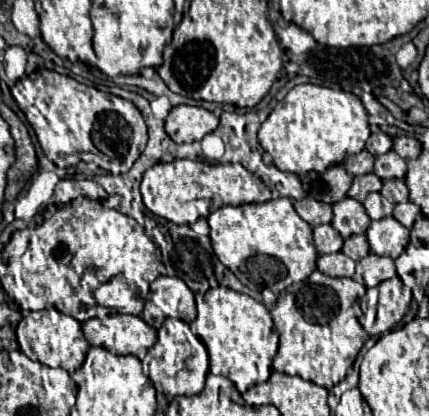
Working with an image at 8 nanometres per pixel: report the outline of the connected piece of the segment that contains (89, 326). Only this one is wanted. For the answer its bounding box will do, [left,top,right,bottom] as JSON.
[82,314,158,358]

